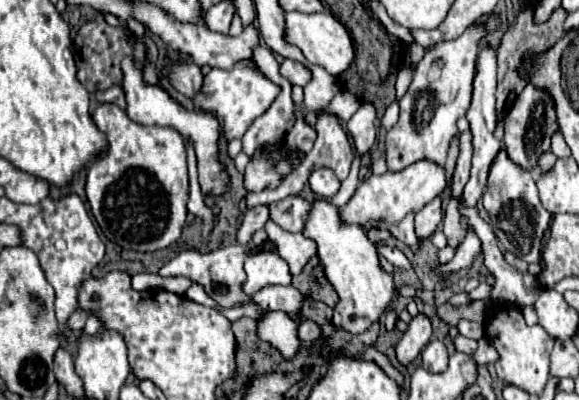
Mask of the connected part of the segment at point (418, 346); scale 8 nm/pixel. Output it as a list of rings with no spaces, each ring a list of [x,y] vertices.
[[[418,314],[408,324],[408,330],[402,334],[402,338],[396,344],[396,358],[402,366],[410,366],[416,356],[422,352],[422,348],[430,342],[432,336],[432,324],[430,318],[424,314]]]

